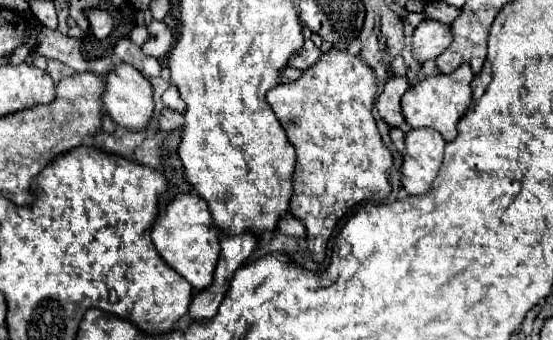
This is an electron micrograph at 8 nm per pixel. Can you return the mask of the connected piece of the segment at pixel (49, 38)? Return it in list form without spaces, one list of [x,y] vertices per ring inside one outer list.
[[[42,27],[36,39],[36,53],[44,55],[46,59],[58,59],[72,67],[76,72],[92,71],[98,75],[106,74],[113,66],[110,57],[88,60],[80,55],[80,41],[62,35],[58,29]]]

